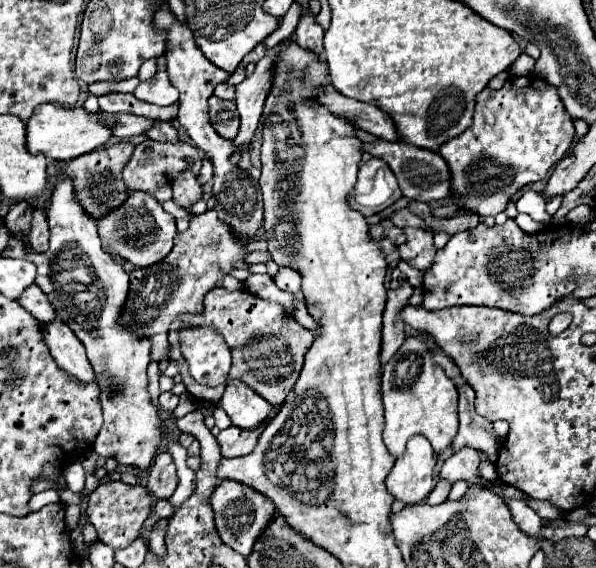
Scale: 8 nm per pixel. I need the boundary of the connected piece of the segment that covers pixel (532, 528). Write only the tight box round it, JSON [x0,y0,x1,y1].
[504,498,542,536]

